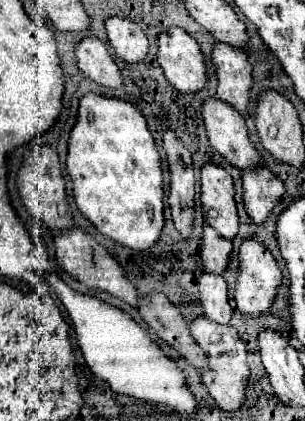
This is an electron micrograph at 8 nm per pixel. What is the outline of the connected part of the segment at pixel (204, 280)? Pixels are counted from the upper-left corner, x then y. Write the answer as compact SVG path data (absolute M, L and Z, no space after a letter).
M202 272L198 278L198 286L200 286L200 306L204 308L204 316L216 324L228 324L230 316L232 316L232 308L228 304L228 286L226 286L224 278L220 274Z

